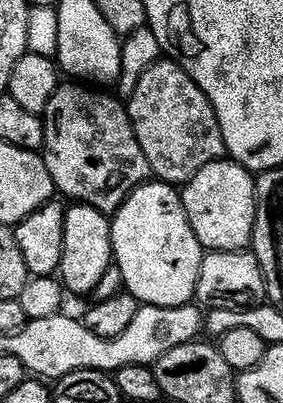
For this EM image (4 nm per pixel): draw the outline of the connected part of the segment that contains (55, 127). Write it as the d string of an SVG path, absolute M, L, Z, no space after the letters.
M84 83L70 84L74 85L57 84L42 114L46 171L50 171L53 190L61 198L111 215L130 191L149 180L146 155L134 139L125 102L119 96L99 93L99 88Z

